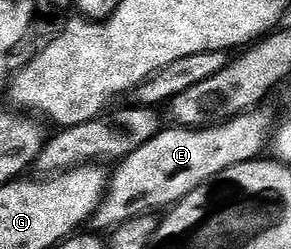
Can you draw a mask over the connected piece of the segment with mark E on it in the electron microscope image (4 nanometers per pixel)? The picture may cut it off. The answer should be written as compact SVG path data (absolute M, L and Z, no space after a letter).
M254 109L214 127L194 131L190 127L178 126L171 131L163 129L116 164L117 172L112 172L105 200L94 213L92 226L97 226L98 232L109 233L135 217L154 214L158 210L156 207L172 208L173 204L187 197L187 193L223 173L223 169L258 158L264 147L266 150L274 127L275 119L265 109Z

